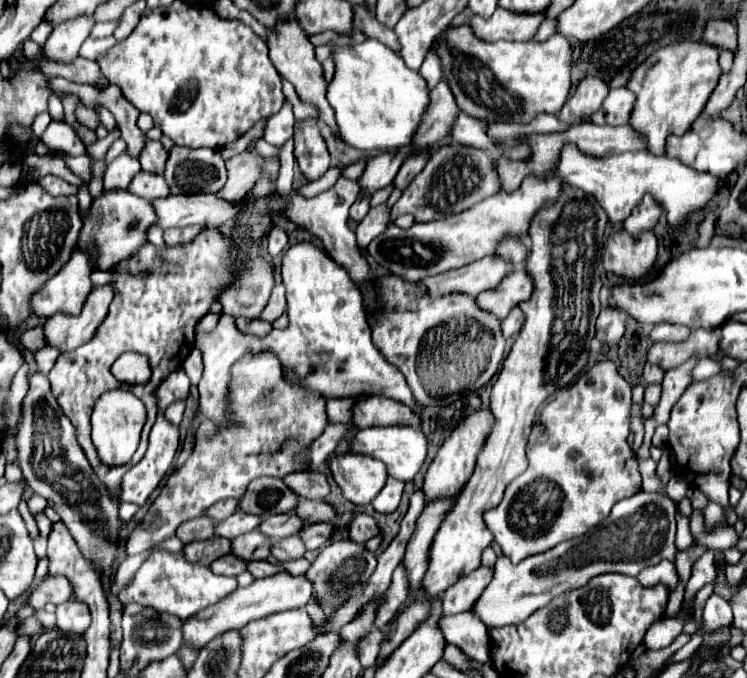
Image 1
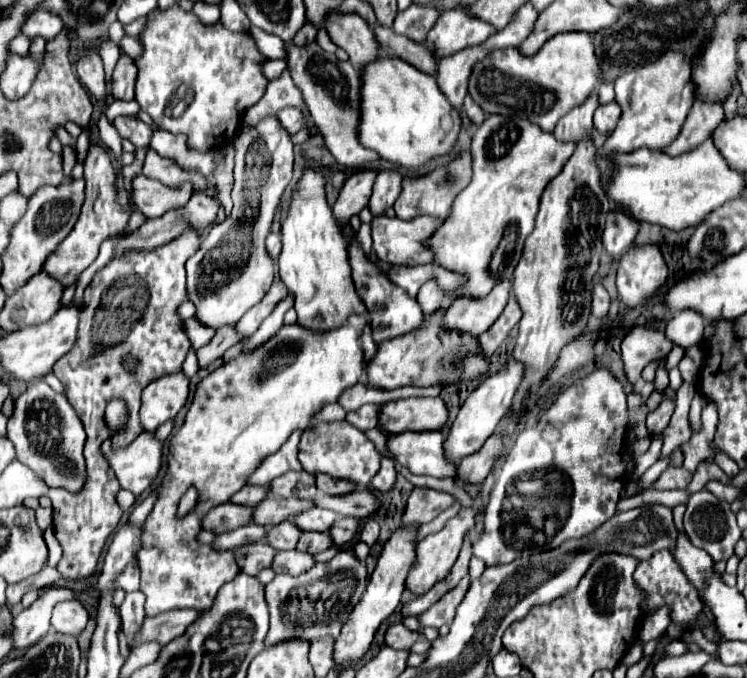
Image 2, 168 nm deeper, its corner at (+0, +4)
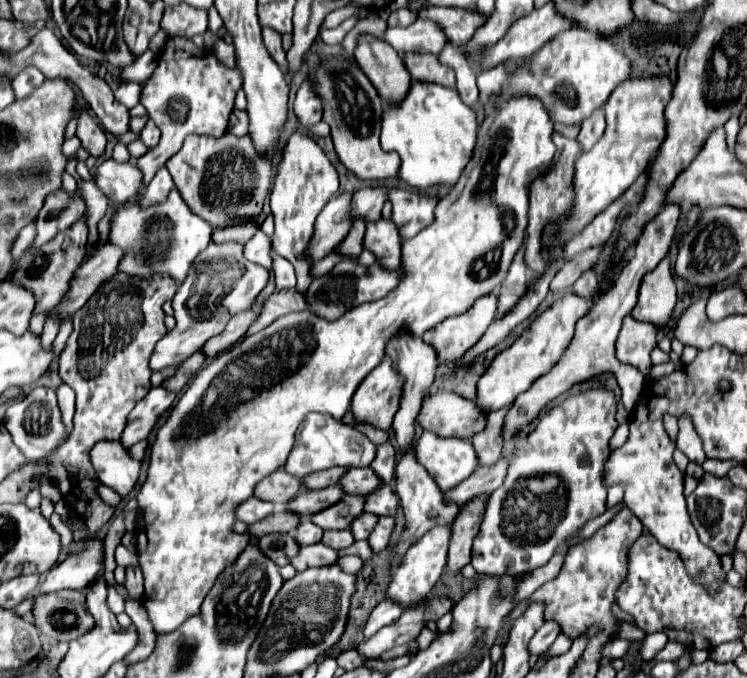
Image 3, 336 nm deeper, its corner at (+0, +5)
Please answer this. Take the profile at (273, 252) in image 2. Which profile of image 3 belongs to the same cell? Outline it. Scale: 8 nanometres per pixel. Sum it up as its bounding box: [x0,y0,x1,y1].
[244,230,272,268]

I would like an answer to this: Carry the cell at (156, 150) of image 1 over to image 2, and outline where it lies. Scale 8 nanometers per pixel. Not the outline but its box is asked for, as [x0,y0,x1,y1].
[112,115,152,147]

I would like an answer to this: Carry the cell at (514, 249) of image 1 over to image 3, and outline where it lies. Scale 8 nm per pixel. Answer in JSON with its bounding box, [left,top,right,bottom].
[136,96,556,634]

